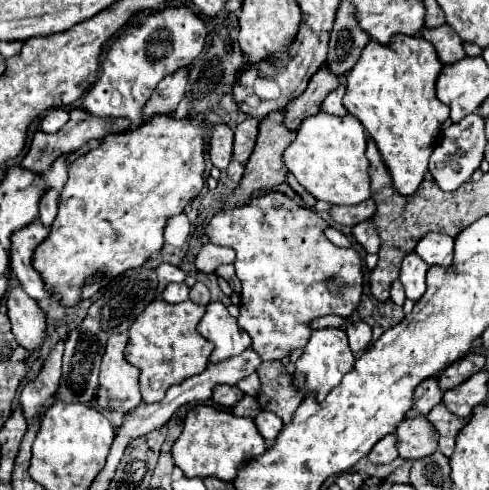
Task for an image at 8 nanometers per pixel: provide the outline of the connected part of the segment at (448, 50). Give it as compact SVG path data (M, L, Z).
M443 24L441 28L421 28L421 36L433 44L433 48L443 64L457 62L465 56L461 38L447 24Z

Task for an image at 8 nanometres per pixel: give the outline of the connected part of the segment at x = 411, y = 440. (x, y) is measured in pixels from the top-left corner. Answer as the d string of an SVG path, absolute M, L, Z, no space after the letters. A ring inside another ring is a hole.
M425 416L405 418L397 426L397 452L405 460L415 460L429 456L437 450L437 430L427 422Z

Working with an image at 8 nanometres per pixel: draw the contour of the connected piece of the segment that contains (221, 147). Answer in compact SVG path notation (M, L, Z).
M215 124L209 138L209 158L213 166L225 172L233 156L233 130L227 124Z

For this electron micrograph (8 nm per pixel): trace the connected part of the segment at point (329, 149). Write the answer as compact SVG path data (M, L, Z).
M317 112L315 116L309 116L301 122L295 140L283 152L283 164L297 178L297 182L317 200L325 200L331 204L359 204L371 196L369 160L365 158L365 148L367 148L367 132L357 118L349 114L339 118L325 112Z

